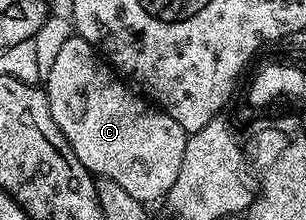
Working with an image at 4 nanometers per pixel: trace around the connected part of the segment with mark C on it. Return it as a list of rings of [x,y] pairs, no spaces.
[[[74,36],[67,40],[67,44],[63,44],[51,72],[44,75],[43,89],[49,101],[51,116],[55,124],[59,124],[59,132],[63,132],[75,156],[79,156],[79,164],[83,164],[83,168],[87,168],[90,174],[115,180],[119,188],[131,192],[135,200],[146,204],[157,202],[160,198],[162,201],[168,195],[171,184],[175,184],[175,176],[179,176],[179,164],[183,164],[187,132],[175,124],[171,116],[130,89],[93,46],[87,44],[87,40]]]

